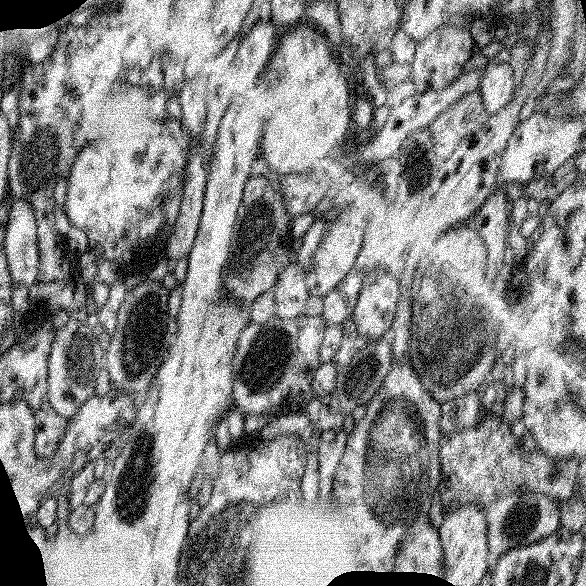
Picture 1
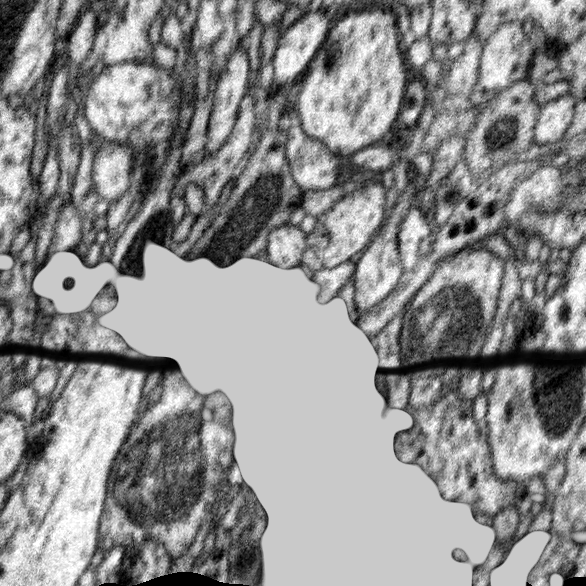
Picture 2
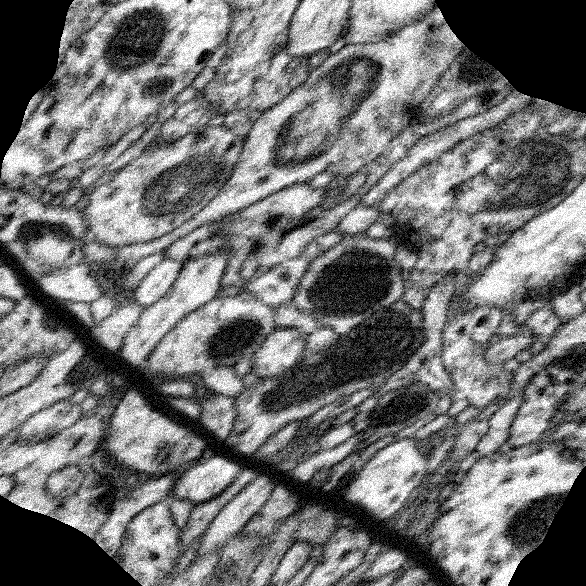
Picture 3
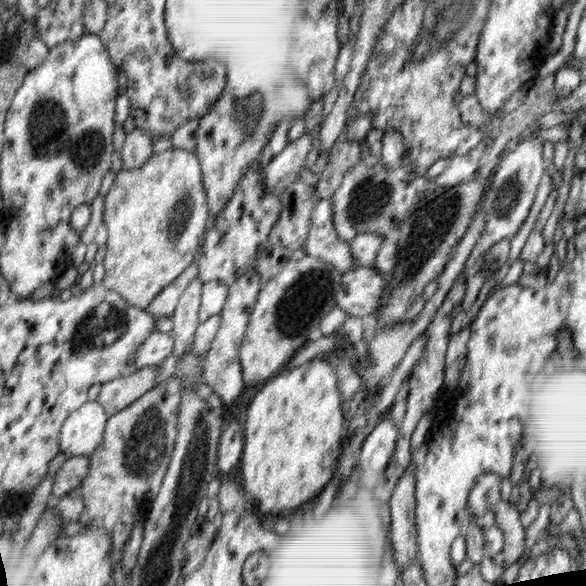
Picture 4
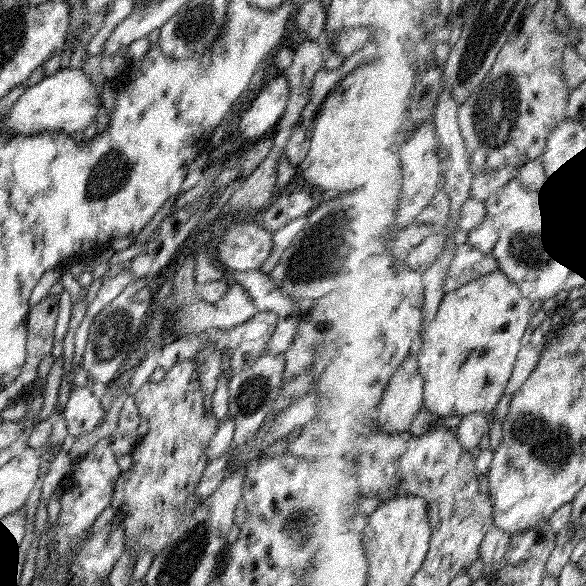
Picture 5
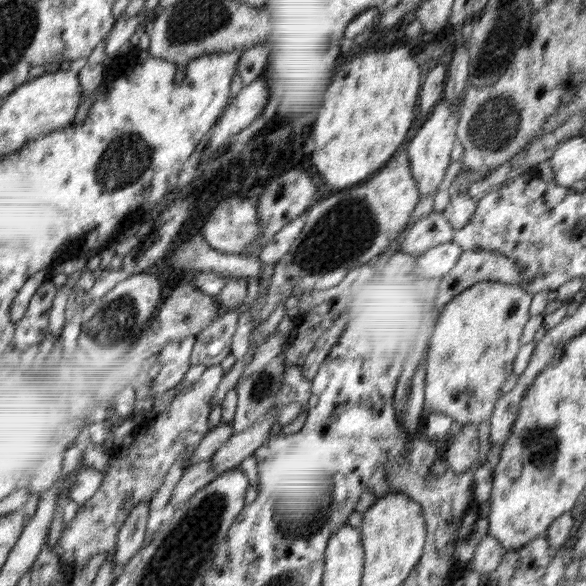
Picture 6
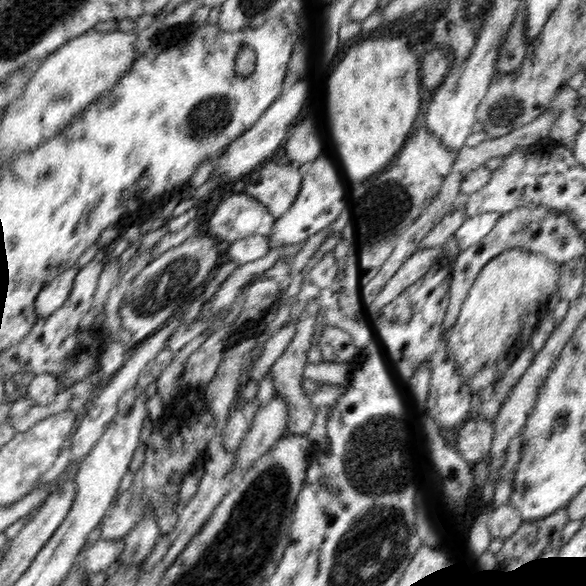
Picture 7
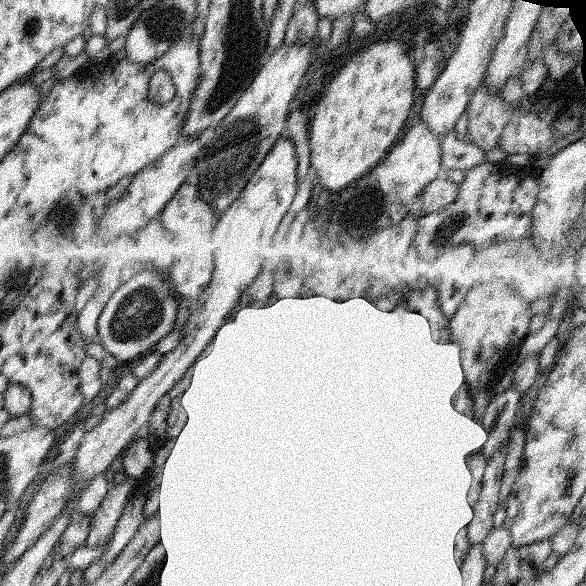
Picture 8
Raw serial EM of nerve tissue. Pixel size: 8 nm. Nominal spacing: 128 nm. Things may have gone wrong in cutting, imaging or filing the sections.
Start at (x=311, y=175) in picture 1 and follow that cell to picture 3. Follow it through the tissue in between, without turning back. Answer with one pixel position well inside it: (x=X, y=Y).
(x=217, y=415)

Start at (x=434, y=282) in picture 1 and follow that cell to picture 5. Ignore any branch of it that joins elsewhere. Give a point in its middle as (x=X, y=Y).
(x=469, y=352)

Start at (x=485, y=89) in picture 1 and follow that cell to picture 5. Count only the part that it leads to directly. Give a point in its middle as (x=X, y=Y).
(x=566, y=150)

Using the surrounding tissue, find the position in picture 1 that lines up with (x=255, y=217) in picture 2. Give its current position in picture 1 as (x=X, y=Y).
(x=246, y=258)

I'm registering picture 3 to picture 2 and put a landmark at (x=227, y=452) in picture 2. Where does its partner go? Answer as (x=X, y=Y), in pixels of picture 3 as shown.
(x=455, y=148)

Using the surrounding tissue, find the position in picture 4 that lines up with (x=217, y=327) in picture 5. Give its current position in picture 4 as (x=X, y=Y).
(x=392, y=216)

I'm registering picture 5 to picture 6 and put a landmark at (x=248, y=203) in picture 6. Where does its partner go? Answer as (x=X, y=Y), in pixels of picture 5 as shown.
(x=241, y=213)

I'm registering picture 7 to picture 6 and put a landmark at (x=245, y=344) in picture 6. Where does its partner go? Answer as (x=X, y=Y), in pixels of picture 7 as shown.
(x=288, y=309)

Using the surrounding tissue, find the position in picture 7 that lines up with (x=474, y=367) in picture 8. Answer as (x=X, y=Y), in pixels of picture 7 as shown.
(x=482, y=343)

